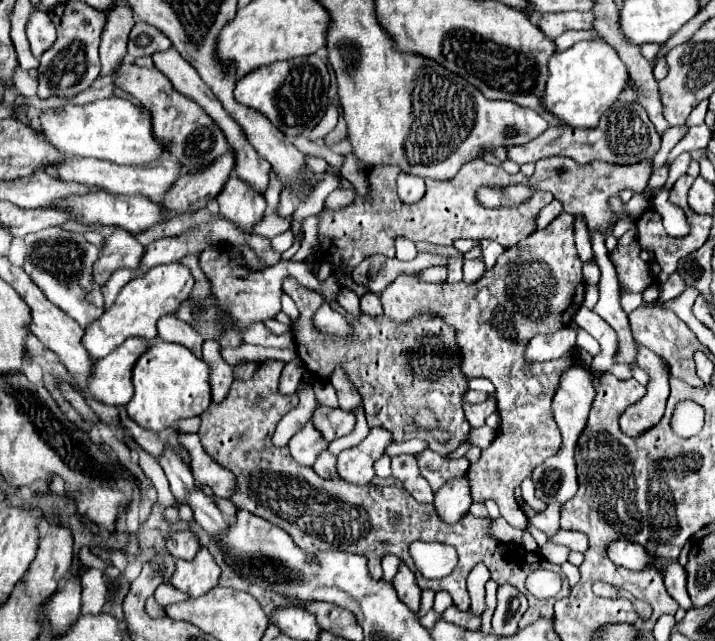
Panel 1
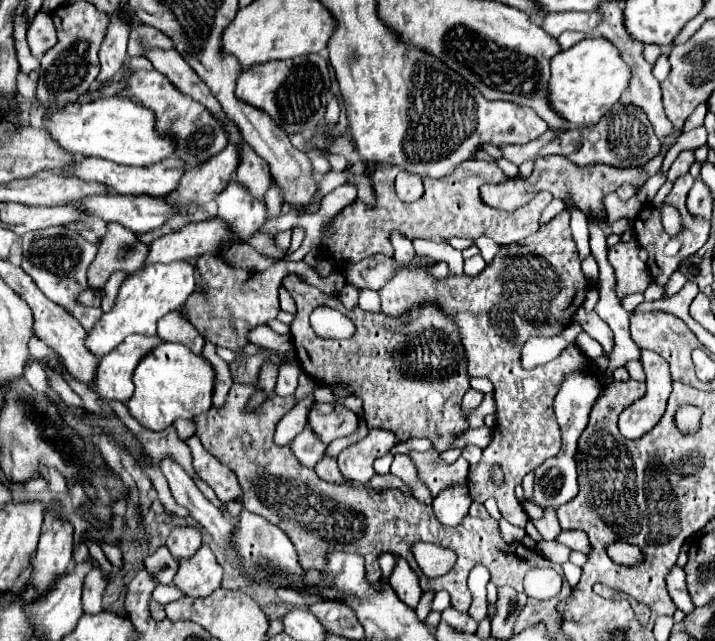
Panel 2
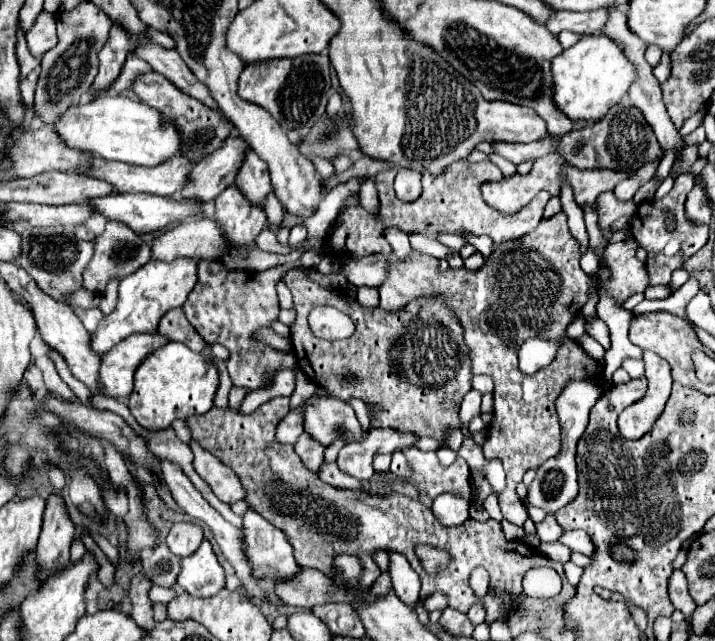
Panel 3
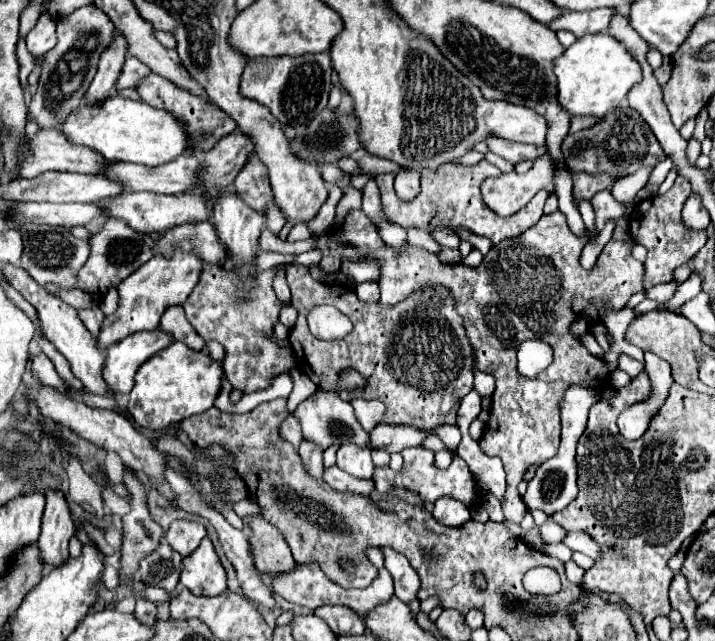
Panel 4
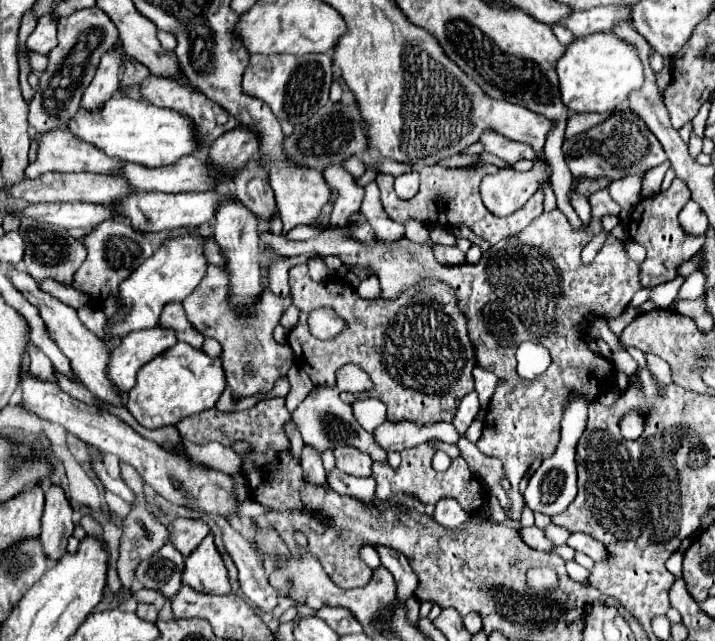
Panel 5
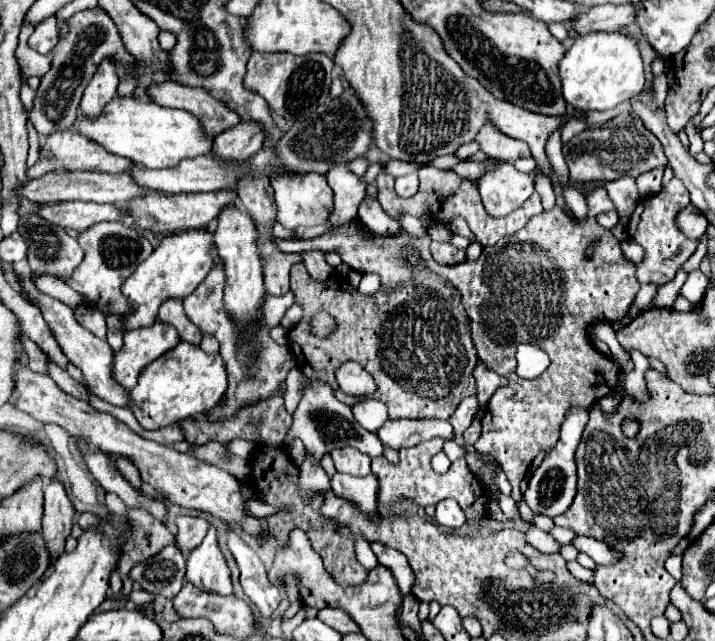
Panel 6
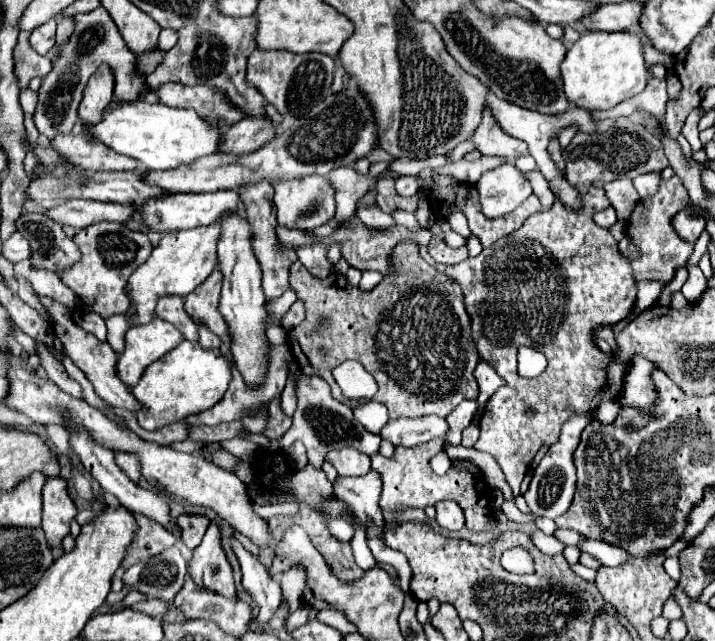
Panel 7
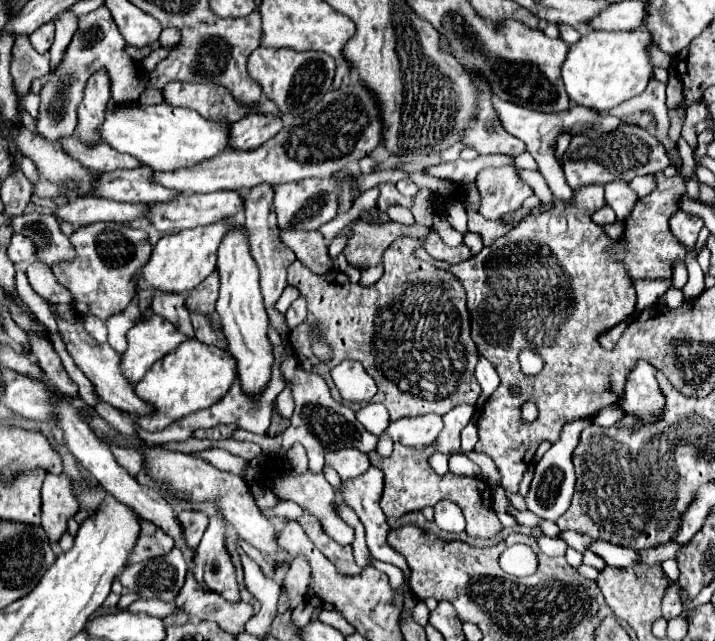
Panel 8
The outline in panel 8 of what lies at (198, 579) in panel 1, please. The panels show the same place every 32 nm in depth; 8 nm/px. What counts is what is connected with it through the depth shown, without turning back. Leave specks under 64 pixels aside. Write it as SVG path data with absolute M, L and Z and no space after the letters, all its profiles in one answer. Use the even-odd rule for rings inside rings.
M222 516L210 518L208 530L204 532L202 542L194 550L192 574L198 576L208 590L222 594L230 602L240 602L240 592L236 584L234 564L224 546L226 520Z

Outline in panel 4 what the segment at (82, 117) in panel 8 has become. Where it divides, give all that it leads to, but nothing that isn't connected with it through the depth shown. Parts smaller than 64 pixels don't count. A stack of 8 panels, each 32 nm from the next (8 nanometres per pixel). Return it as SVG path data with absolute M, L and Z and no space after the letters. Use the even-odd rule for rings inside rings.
M116 32L110 46L100 54L98 74L86 92L86 102L94 104L96 100L102 100L112 92L124 66L124 58L126 58L126 40L120 32Z

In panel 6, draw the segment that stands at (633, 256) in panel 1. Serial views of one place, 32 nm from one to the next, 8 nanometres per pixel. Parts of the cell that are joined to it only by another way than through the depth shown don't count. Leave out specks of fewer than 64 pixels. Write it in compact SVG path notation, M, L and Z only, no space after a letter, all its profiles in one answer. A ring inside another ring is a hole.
M599 187L594 192L590 192L586 195L586 202L589 207L586 220L578 220L576 224L572 224L572 220L568 220L568 216L562 212L562 208L554 206L550 212L542 212L542 214L534 216L526 224L526 228L522 228L514 236L502 238L498 244L486 248L478 260L474 260L474 262L466 260L456 266L442 266L432 258L428 236L416 240L416 238L408 236L406 232L400 232L398 236L392 236L392 238L382 238L376 234L372 238L364 238L364 236L360 236L360 222L356 218L350 224L344 224L338 228L330 226L326 234L322 234L314 240L298 242L298 240L282 240L282 238L272 236L272 242L276 244L276 248L280 252L290 252L290 254L302 254L308 250L338 252L342 262L346 262L350 268L376 272L388 292L398 290L404 282L410 282L414 278L412 264L406 260L406 254L404 254L406 248L412 248L418 252L420 260L426 264L426 268L430 272L442 276L454 288L458 288L460 302L470 318L470 336L472 336L472 342L478 350L478 360L508 380L508 384L500 386L494 392L494 396L490 398L488 410L482 418L482 436L478 438L478 442L474 446L478 452L490 454L492 458L502 462L502 470L512 484L510 496L514 498L516 508L518 508L518 504L522 502L520 482L526 476L526 470L532 464L532 460L542 450L548 454L556 446L558 436L560 436L560 424L564 420L564 412L568 410L568 404L572 404L572 400L580 400L580 404L588 404L588 408L590 408L594 402L598 402L600 396L612 394L614 388L618 386L620 368L612 358L608 358L592 348L590 338L588 338L588 326L594 324L596 320L606 320L606 322L618 320L628 312L628 308L634 300L634 294L638 292L636 266L634 266L634 262L630 262L622 254L620 242L612 234L608 234L596 220L598 214L610 210L616 211L605 188ZM594 240L598 240L598 248L594 250L594 256L590 260L584 260L584 250ZM512 326L514 326L514 330L512 330ZM522 342L538 344L540 348L544 348L548 352L548 356L552 360L548 370L542 376L538 376L538 380L522 380L516 374L514 354L516 354L516 346ZM594 388L598 390L596 398L592 394Z

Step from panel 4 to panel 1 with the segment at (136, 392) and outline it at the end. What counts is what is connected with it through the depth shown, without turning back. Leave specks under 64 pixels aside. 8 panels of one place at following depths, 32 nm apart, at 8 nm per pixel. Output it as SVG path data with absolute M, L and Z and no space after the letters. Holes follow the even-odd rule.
M154 342L142 356L136 360L132 368L132 384L134 384L134 396L126 406L126 412L130 420L134 420L138 426L146 430L166 430L174 426L182 418L192 418L202 414L210 402L210 370L204 360L196 358L188 348L182 344L172 342Z

